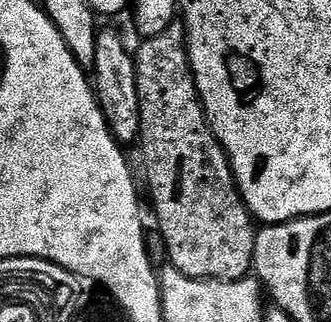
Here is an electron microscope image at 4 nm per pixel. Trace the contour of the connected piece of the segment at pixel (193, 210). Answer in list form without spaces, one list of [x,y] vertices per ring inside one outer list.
[[[176,20],[159,36],[144,38],[134,51],[137,95],[140,97],[141,145],[147,161],[147,182],[151,185],[151,202],[159,221],[159,234],[167,245],[170,265],[190,278],[214,282],[236,282],[248,277],[255,264],[256,219],[252,218],[235,185],[231,162],[223,145],[215,138],[199,99],[187,51],[187,28]]]

